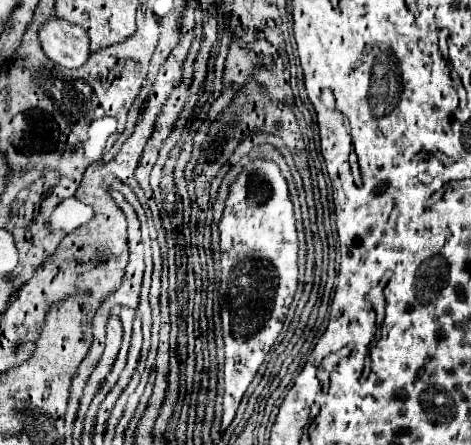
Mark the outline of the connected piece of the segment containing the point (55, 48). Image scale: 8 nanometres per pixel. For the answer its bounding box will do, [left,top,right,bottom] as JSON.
[39,18,89,68]

